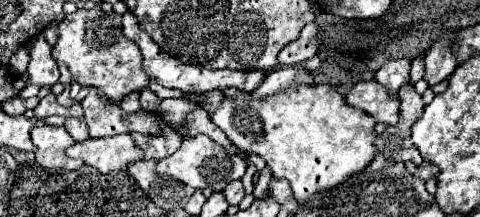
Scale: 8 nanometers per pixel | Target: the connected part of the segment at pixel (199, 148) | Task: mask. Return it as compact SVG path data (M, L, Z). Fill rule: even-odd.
M197 135L193 139L183 139L181 147L173 155L161 159L155 167L157 173L165 173L165 175L169 175L169 177L193 187L193 189L211 187L213 191L223 191L225 185L229 185L235 179L241 179L245 169L247 169L247 161L243 157L229 155L221 145L217 145L207 135Z

